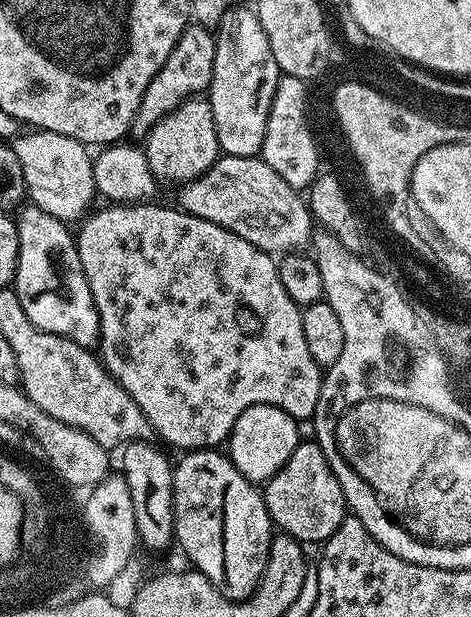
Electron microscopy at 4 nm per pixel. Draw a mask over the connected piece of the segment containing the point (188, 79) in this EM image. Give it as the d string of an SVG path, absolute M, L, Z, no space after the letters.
M193 22L183 30L179 42L175 42L175 50L171 50L167 62L163 62L155 78L151 78L139 106L132 113L131 132L134 137L144 137L164 116L172 114L184 100L196 97L208 89L215 66L216 45L214 33L206 25Z

